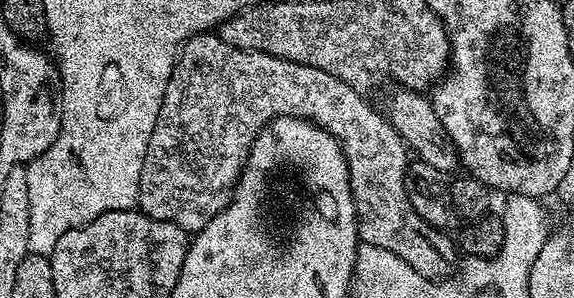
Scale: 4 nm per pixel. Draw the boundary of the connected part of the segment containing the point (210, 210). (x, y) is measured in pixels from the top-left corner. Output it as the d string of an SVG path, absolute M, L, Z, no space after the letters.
M217 34L193 36L191 40L181 45L178 59L174 62L174 69L170 75L170 81L160 106L158 121L152 130L152 138L148 142L144 166L140 170L137 207L145 212L147 216L180 226L188 234L201 232L203 228L208 226L208 222L212 222L212 218L216 218L216 214L223 212L226 209L226 205L230 203L232 193L241 177L242 169L246 166L246 157L250 155L250 146L258 137L259 132L270 121L277 120L279 116L296 116L303 120L314 121L319 128L326 129L326 131L338 138L338 143L341 144L343 152L346 153L346 161L350 167L350 189L354 192L355 201L363 213L370 212L370 220L374 223L374 229L371 230L369 236L372 243L378 248L392 250L392 254L404 258L404 262L408 262L408 266L412 266L412 270L416 270L421 276L426 277L427 280L440 280L449 277L455 271L453 264L454 244L446 237L449 235L445 231L434 228L428 222L424 222L424 218L420 218L420 214L416 214L406 189L406 170L408 167L408 149L406 144L402 140L402 135L395 130L389 119L383 113L381 116L366 99L367 97L363 93L357 92L352 86L348 86L348 82L344 82L324 70L316 70L316 66L304 66L300 62L285 60L283 56L273 56L267 52L255 52L252 48L237 48L228 42L224 42Z

